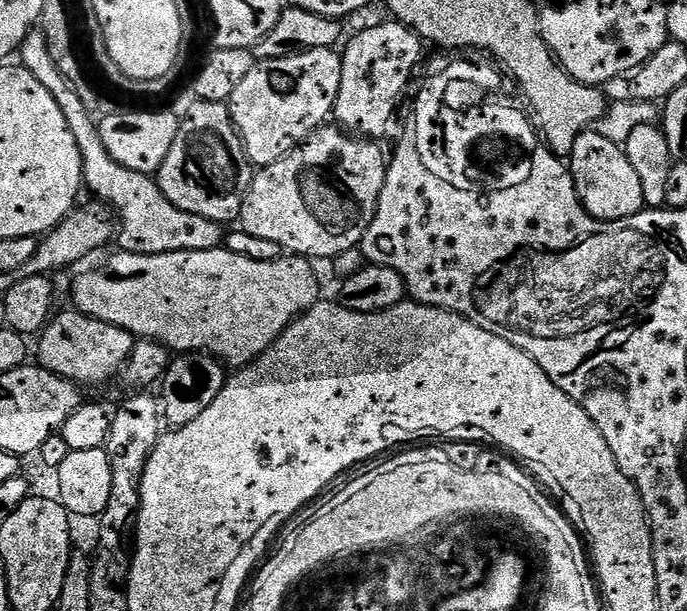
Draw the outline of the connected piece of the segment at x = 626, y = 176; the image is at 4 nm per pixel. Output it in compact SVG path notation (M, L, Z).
M594 130L581 132L574 142L570 171L580 203L594 218L621 220L638 214L645 207L642 182L638 182L638 173L630 166L630 158L626 158L623 147L610 142L610 138L602 138L602 134Z

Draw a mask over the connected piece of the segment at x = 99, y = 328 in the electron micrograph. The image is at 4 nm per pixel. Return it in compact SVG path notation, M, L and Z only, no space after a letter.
M65 310L53 315L44 331L39 333L39 340L39 367L81 386L104 384L115 372L117 375L128 361L134 343L132 333L113 324L84 316L75 310Z

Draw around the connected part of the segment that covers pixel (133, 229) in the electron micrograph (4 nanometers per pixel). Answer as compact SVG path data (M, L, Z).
M33 30L20 43L19 56L19 67L24 68L30 74L34 74L34 78L38 78L38 82L42 82L42 86L46 86L46 90L50 90L50 94L54 98L54 102L58 102L62 114L66 114L66 126L70 130L70 134L74 134L74 142L78 142L78 150L82 154L82 166L84 167L83 187L87 191L89 188L96 195L93 197L114 213L115 219L118 221L119 251L153 256L154 254L170 254L171 252L214 250L225 243L225 225L214 222L210 218L202 218L202 214L186 214L186 210L178 210L178 206L174 206L174 202L170 202L166 198L166 194L162 194L160 185L156 183L152 176L130 170L126 166L114 162L114 158L110 158L110 154L106 154L106 146L102 146L102 138L100 137L97 121L86 110L82 98L78 98L76 87L70 82L66 82L62 70L58 70L58 66L54 66L54 60L50 58L50 46L46 46L46 38L43 32Z

